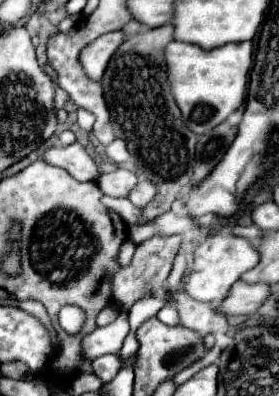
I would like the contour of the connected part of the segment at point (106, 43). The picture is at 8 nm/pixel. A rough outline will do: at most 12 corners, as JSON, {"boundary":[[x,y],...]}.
{"boundary":[[124,32],[96,38],[80,54],[92,80],[100,80]]}

